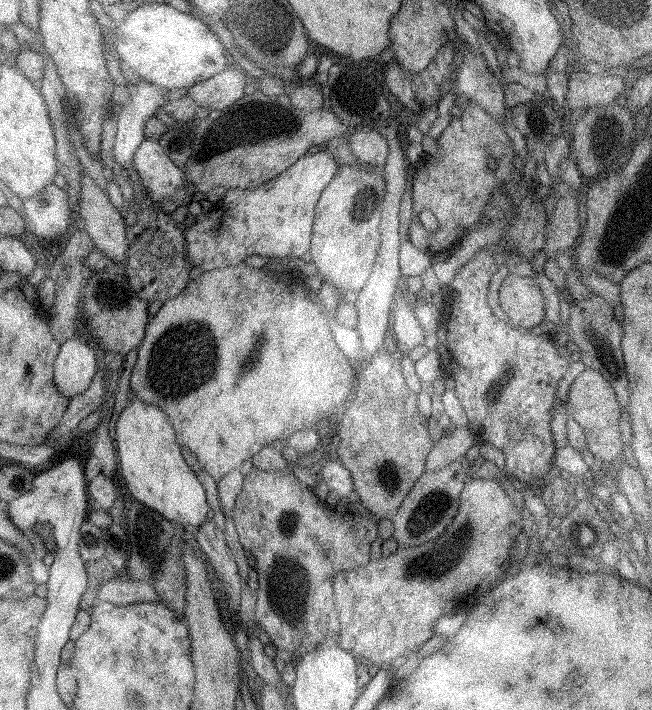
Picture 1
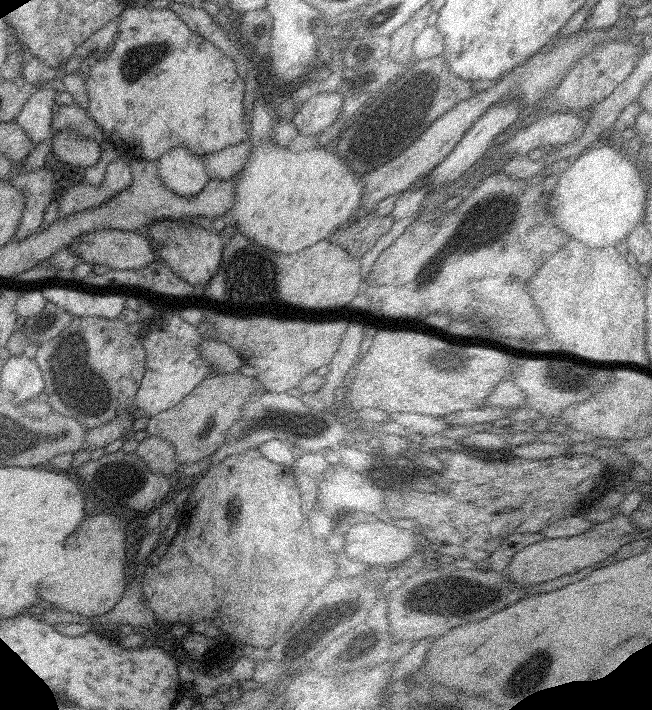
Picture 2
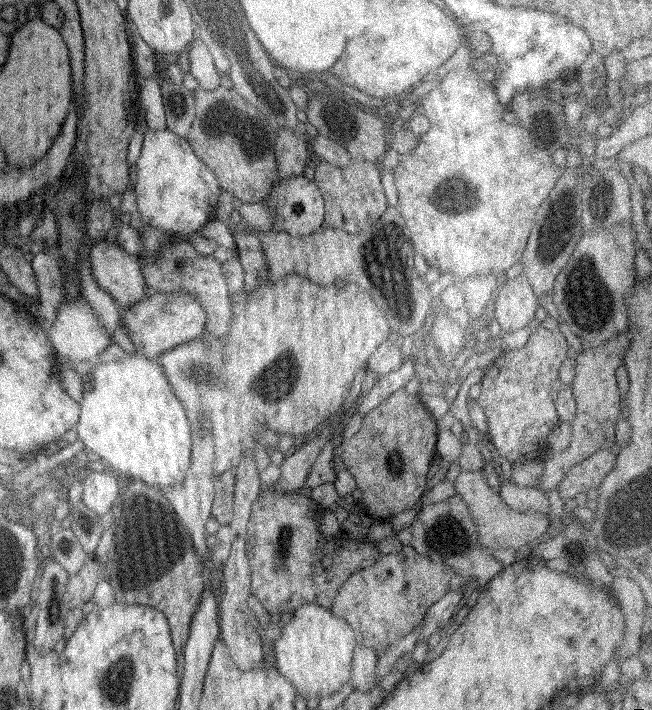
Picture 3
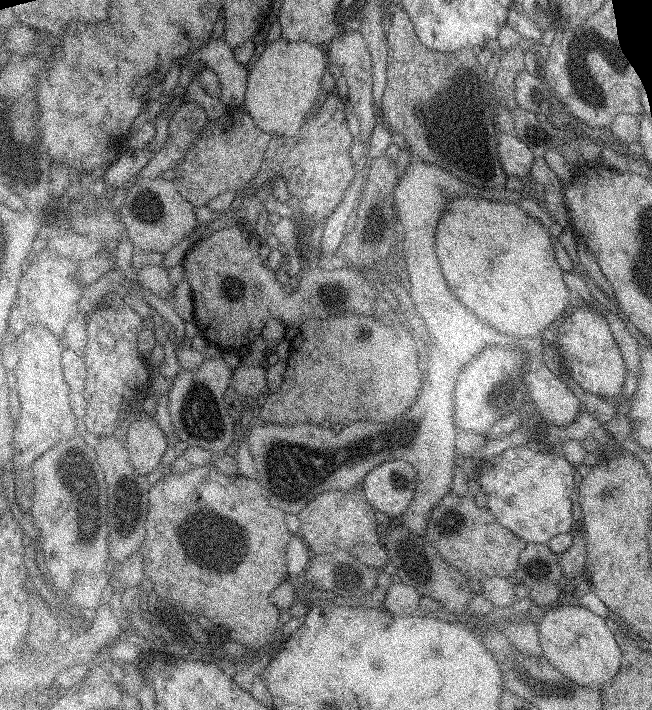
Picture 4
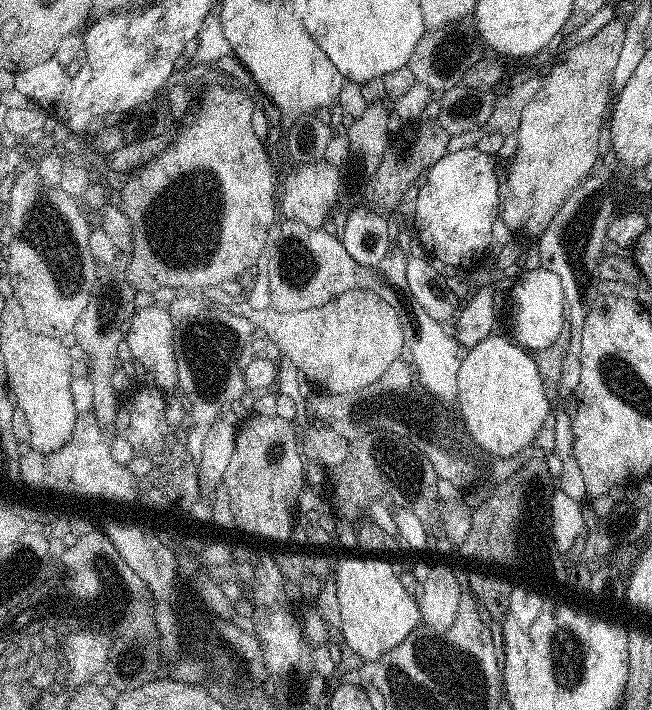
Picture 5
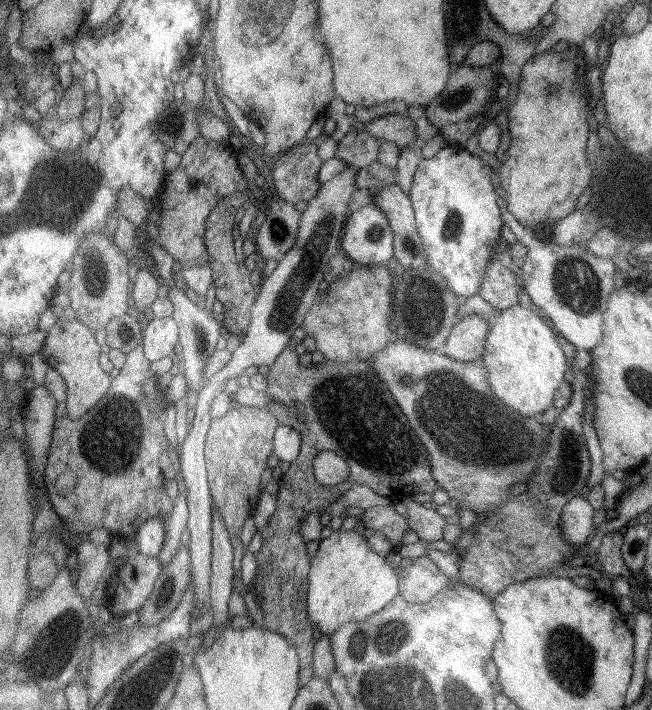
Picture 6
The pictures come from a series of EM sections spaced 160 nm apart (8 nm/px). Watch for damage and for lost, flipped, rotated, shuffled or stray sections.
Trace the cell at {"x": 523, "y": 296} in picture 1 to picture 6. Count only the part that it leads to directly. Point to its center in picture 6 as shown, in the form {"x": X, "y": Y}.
{"x": 160, "y": 338}

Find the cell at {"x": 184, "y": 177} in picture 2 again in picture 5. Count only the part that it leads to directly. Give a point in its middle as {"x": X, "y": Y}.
{"x": 533, "y": 314}

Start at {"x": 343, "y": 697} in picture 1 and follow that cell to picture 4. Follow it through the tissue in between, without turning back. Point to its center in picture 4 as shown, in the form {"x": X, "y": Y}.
{"x": 283, "y": 84}

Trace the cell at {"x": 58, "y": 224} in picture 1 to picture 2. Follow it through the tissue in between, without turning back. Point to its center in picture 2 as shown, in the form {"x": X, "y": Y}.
{"x": 38, "y": 188}

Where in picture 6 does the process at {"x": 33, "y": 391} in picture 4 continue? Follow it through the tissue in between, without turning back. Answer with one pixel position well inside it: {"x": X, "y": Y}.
{"x": 71, "y": 348}

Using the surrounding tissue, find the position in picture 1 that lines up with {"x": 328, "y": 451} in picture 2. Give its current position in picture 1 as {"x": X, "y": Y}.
{"x": 427, "y": 313}

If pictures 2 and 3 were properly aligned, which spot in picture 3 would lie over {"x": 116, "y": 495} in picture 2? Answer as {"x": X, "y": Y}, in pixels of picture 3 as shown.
{"x": 347, "y": 102}

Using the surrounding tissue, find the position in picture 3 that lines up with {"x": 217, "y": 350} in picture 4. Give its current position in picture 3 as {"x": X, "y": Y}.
{"x": 417, "y": 401}

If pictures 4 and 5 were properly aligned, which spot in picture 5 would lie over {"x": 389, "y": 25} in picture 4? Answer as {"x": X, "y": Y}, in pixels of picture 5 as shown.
{"x": 480, "y": 621}

